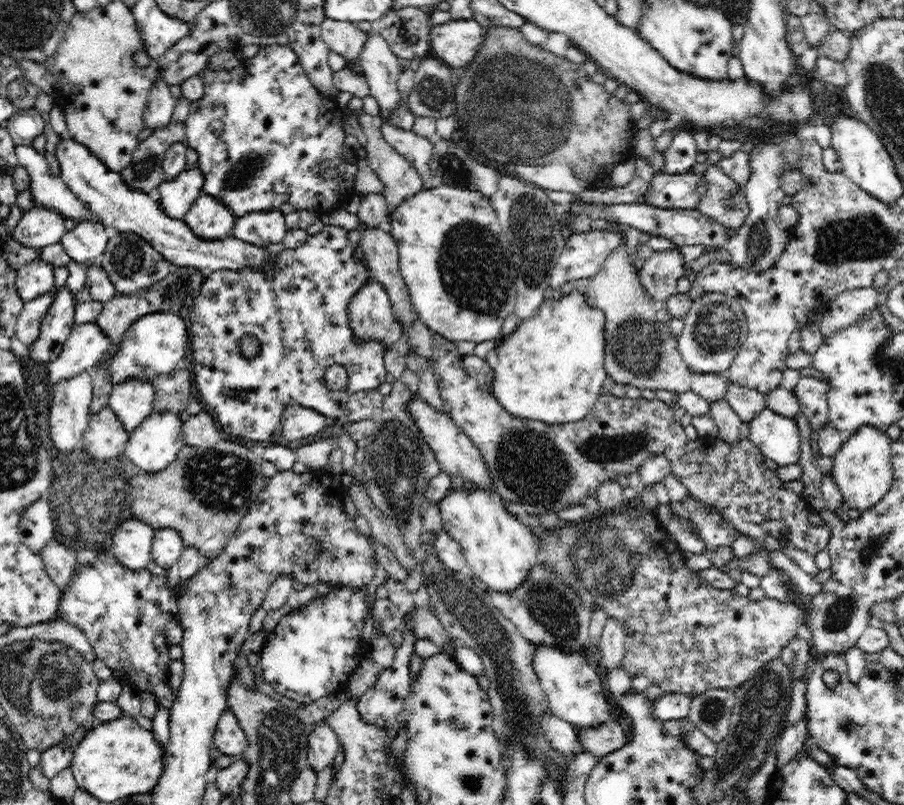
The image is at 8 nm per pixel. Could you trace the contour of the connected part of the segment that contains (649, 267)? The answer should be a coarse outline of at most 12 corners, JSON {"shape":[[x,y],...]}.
{"shape":[[675,250],[655,252],[637,271],[659,304],[678,293],[684,262]]}

